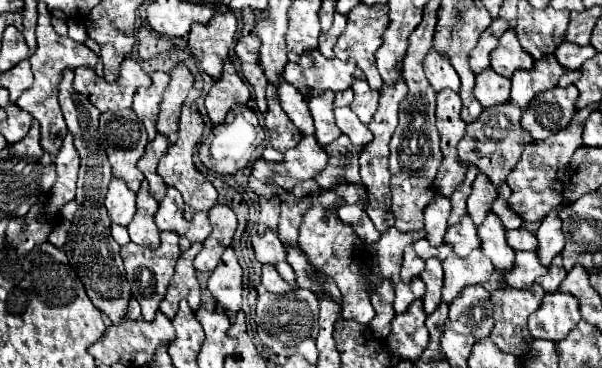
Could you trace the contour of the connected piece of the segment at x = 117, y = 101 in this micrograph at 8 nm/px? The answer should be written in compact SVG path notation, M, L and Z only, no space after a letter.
M126 57L120 65L120 75L114 83L96 77L94 69L78 67L74 71L74 89L82 93L94 107L104 111L120 111L132 107L132 97L138 87L148 87L150 77L142 71L136 59Z

